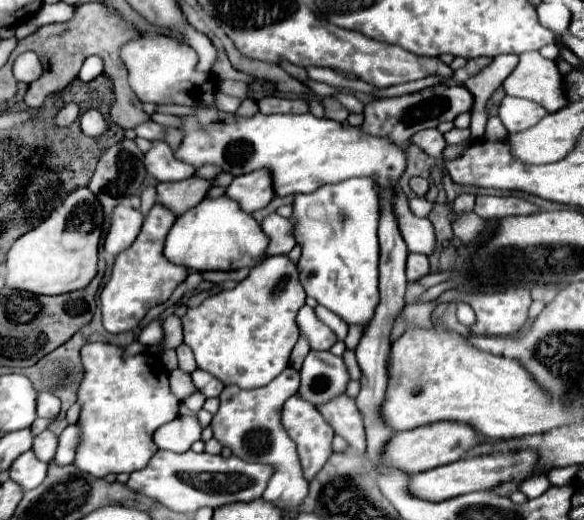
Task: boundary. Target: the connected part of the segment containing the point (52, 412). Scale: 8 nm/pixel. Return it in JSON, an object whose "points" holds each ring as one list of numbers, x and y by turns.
{"points":[[43,391,37,395,37,417,55,419,59,415,59,409,61,409,61,401,55,395]]}

